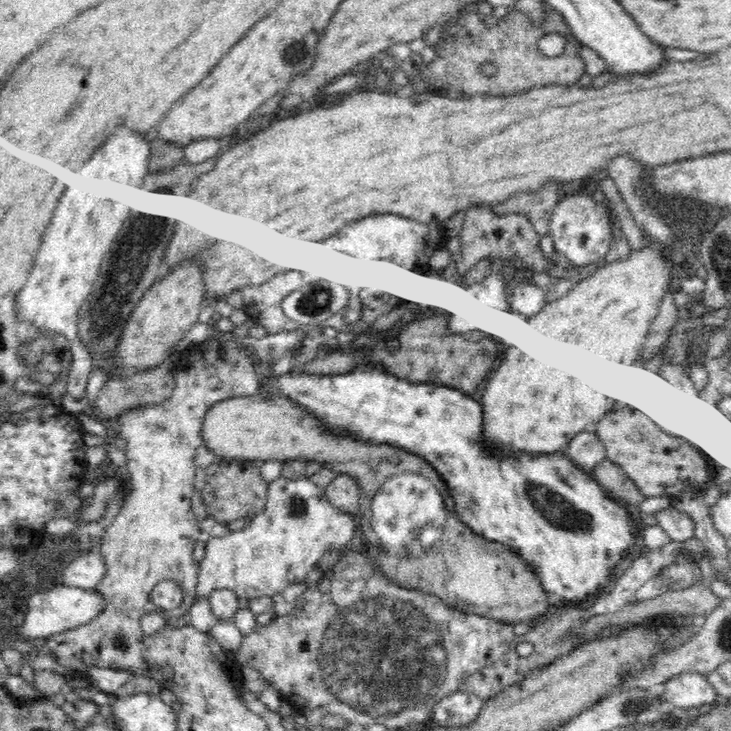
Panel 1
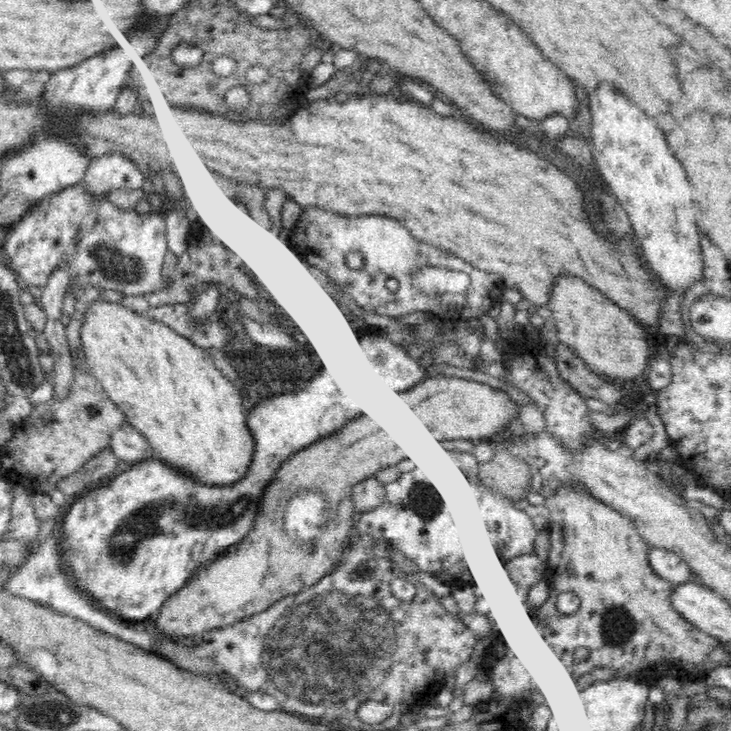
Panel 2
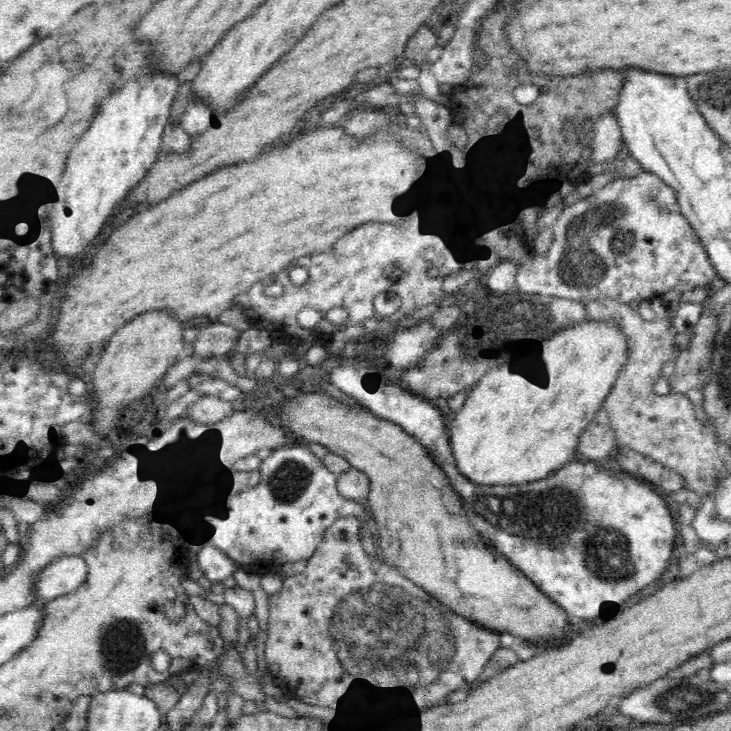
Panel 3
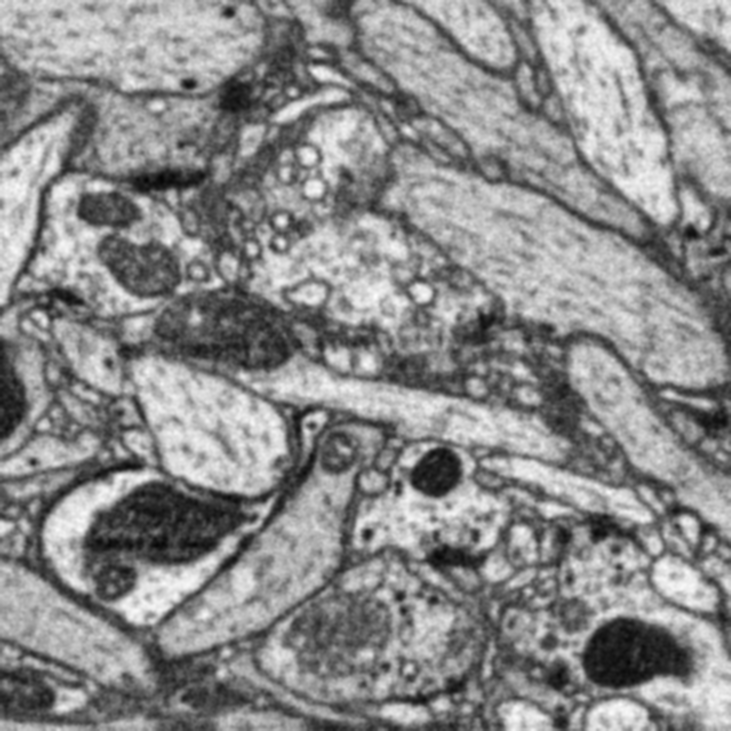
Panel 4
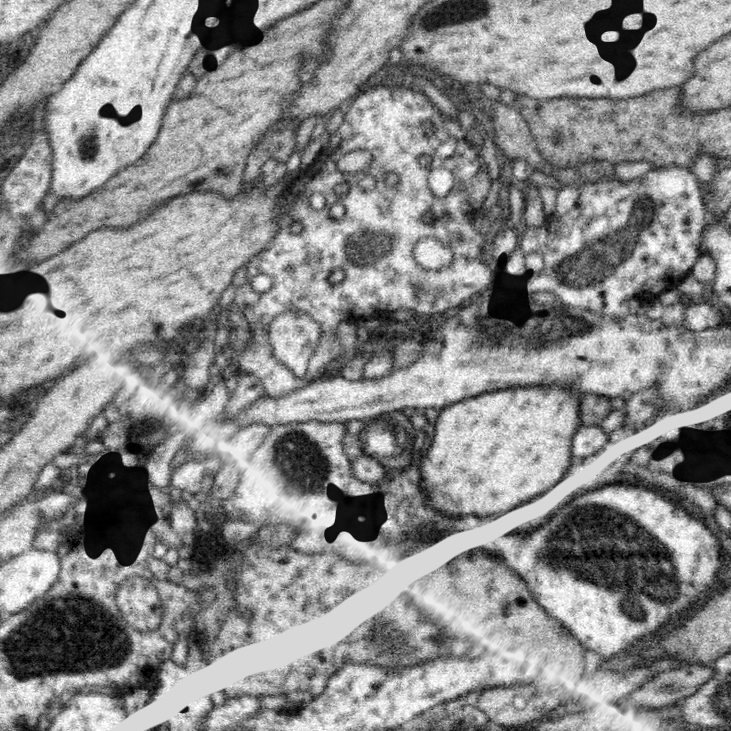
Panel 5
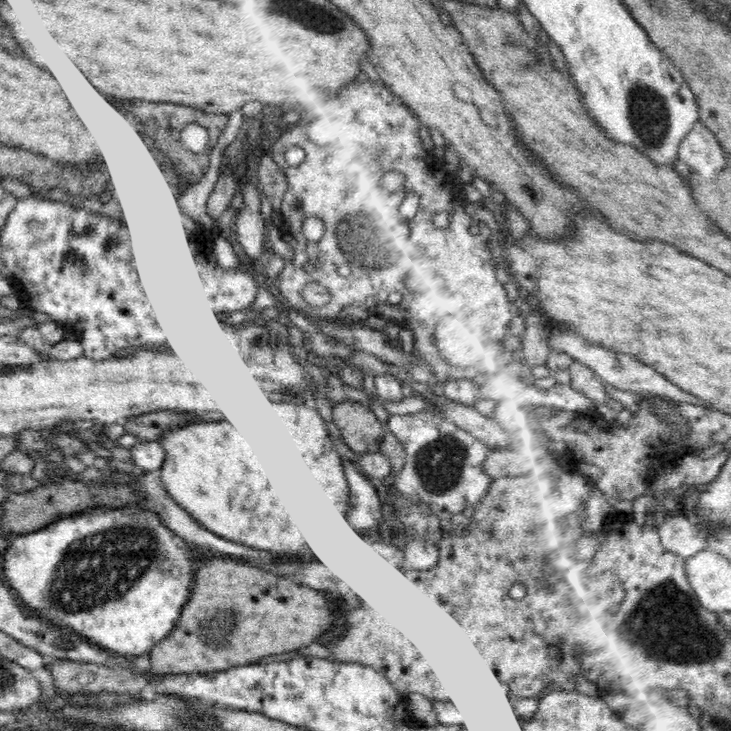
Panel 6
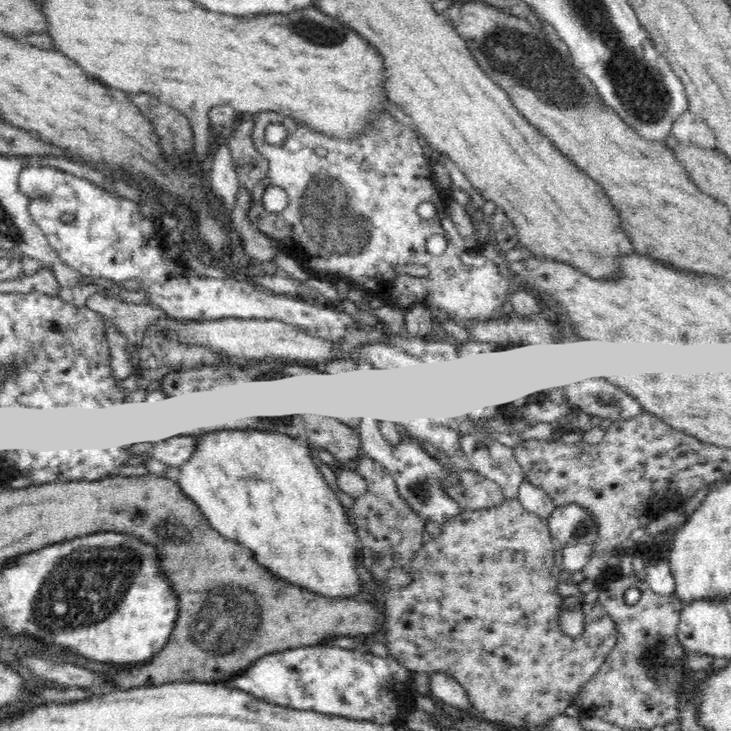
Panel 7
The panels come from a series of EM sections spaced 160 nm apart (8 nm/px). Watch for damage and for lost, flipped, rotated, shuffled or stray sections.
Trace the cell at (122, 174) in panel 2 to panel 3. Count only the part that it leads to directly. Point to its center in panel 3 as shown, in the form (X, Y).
(606, 134)

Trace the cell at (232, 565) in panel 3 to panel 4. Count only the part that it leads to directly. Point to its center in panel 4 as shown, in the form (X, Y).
(523, 550)

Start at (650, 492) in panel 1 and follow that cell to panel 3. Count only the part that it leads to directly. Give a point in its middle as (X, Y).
(664, 427)

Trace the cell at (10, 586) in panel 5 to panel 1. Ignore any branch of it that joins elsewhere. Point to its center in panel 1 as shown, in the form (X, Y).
(85, 571)

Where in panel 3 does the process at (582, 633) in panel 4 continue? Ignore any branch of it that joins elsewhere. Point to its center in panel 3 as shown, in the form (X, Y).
(96, 640)

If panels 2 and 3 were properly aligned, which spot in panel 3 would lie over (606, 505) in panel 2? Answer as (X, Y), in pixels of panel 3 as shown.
(137, 514)

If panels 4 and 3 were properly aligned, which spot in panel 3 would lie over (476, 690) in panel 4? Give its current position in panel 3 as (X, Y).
(254, 690)

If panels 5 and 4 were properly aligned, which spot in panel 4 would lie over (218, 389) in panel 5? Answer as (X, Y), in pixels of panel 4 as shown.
(510, 400)

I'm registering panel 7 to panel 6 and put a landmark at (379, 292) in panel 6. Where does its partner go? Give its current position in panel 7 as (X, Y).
(362, 279)

